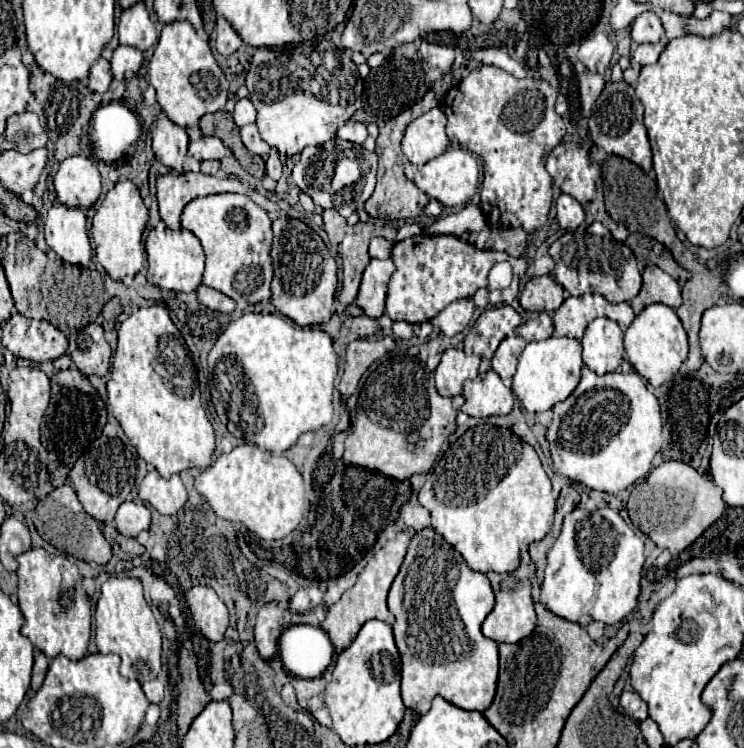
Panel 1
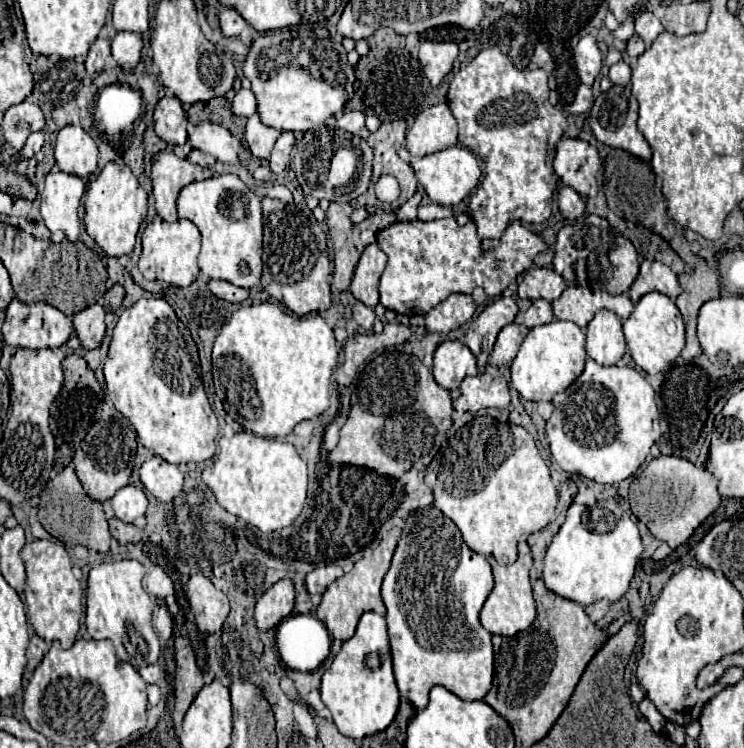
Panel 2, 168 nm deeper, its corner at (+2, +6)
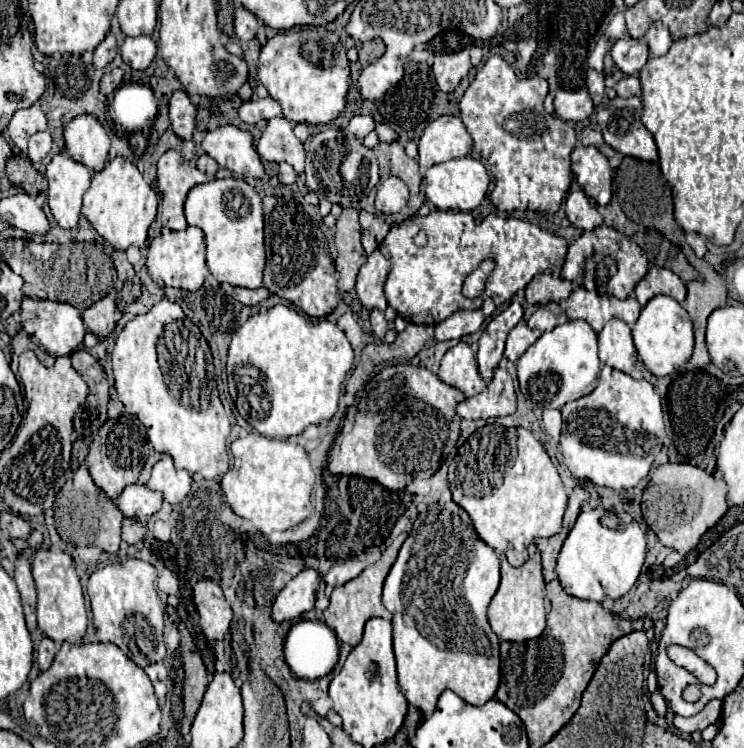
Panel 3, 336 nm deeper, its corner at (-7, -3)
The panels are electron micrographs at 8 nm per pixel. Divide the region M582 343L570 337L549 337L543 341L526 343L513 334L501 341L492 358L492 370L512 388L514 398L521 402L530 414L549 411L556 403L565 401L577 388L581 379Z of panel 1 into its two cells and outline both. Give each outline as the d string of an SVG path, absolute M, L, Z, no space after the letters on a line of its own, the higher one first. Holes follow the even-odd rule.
M513 334L501 341L492 358L492 370L501 377L506 385L511 385L513 375L516 373L518 359L527 346L521 336Z
M553 334L549 339L527 343L511 380L513 396L530 414L549 411L556 403L565 401L577 388L583 366L582 343L577 339Z

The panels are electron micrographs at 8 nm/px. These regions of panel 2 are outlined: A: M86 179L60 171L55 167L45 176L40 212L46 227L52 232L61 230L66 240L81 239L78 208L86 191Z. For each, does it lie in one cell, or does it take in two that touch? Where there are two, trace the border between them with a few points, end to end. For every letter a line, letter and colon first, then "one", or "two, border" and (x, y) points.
A: one

